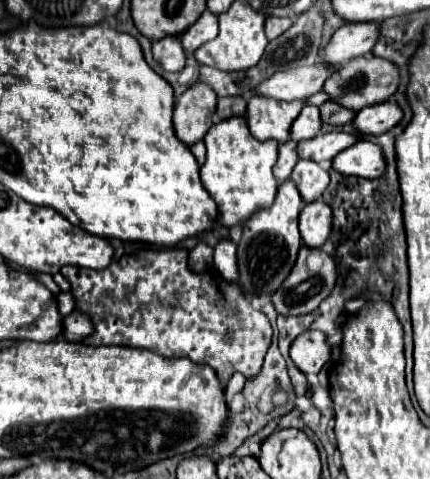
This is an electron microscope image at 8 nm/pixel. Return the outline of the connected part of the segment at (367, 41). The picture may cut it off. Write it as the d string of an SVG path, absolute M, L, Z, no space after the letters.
M349 22L341 26L325 46L323 62L341 66L351 58L365 56L373 50L379 38L379 22Z

